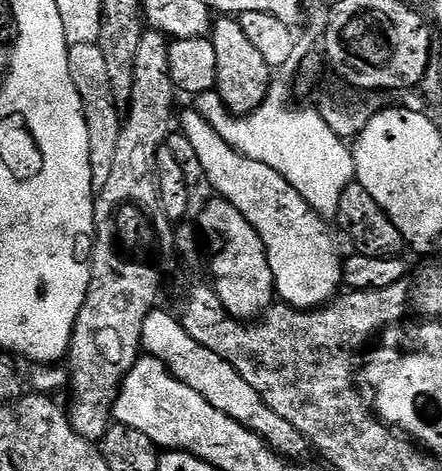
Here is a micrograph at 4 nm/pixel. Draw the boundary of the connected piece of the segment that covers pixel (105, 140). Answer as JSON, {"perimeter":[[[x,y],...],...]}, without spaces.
{"perimeter":[[[98,43],[69,46],[69,77],[73,77],[73,85],[77,85],[81,109],[85,113],[85,125],[89,129],[89,165],[93,173],[93,189],[98,193],[109,182],[113,157],[117,157],[117,141],[123,128],[121,108],[113,101],[107,63]]]}

